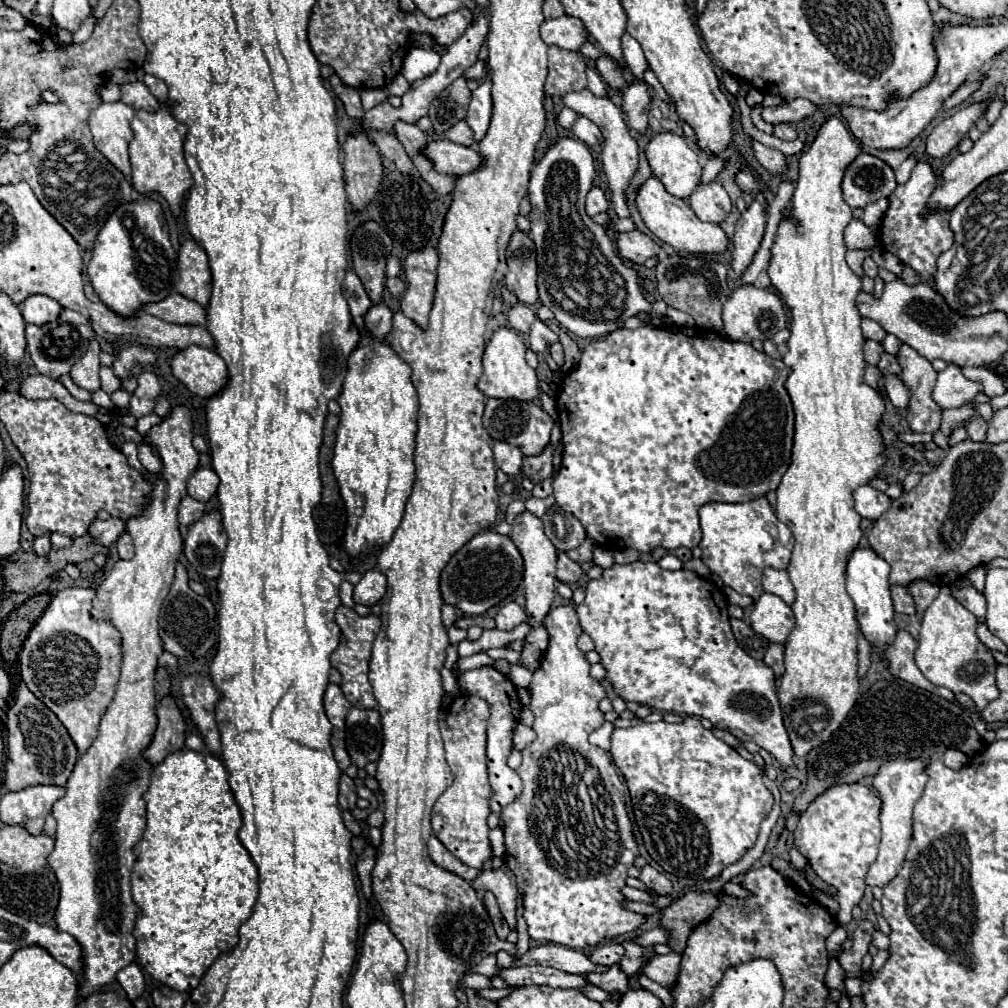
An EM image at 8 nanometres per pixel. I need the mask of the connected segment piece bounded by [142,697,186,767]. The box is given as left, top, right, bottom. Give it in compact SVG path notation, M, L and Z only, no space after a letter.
M164 697L158 707L158 725L150 745L142 751L142 757L154 767L164 761L166 755L184 749L184 717L174 705L172 697Z

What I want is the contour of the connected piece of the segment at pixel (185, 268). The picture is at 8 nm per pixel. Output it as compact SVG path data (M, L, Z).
M194 239L182 243L178 253L178 279L176 289L180 295L208 305L212 293L212 273L208 255Z

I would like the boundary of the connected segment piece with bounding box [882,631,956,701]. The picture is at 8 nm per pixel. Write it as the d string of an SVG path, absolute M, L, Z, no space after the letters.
M898 631L896 635L896 641L882 653L884 659L888 659L890 663L890 671L892 675L924 689L924 691L930 691L934 695L940 695L948 701L956 701L954 693L944 689L944 687L938 687L938 685L932 685L922 673L920 669L916 667L916 661L914 661L914 651L916 651L918 643L912 639L912 635L908 631Z

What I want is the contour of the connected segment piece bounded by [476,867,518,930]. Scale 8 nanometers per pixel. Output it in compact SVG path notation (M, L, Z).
M500 867L494 873L490 873L490 871L492 869L484 869L484 873L480 873L476 883L480 883L482 889L490 889L496 895L499 908L509 927L513 930L517 925L518 891L515 875L512 875L512 871L508 871L508 867Z

